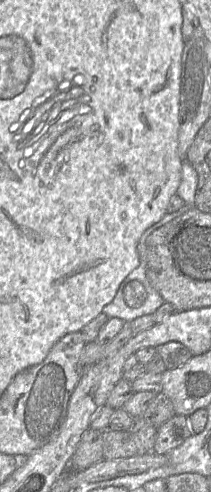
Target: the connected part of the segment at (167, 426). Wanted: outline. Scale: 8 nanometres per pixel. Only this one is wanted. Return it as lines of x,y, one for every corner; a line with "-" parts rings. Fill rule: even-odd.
174,415
163,423
157,431
153,452
166,455
174,448
180,446
194,433
189,425
188,416

